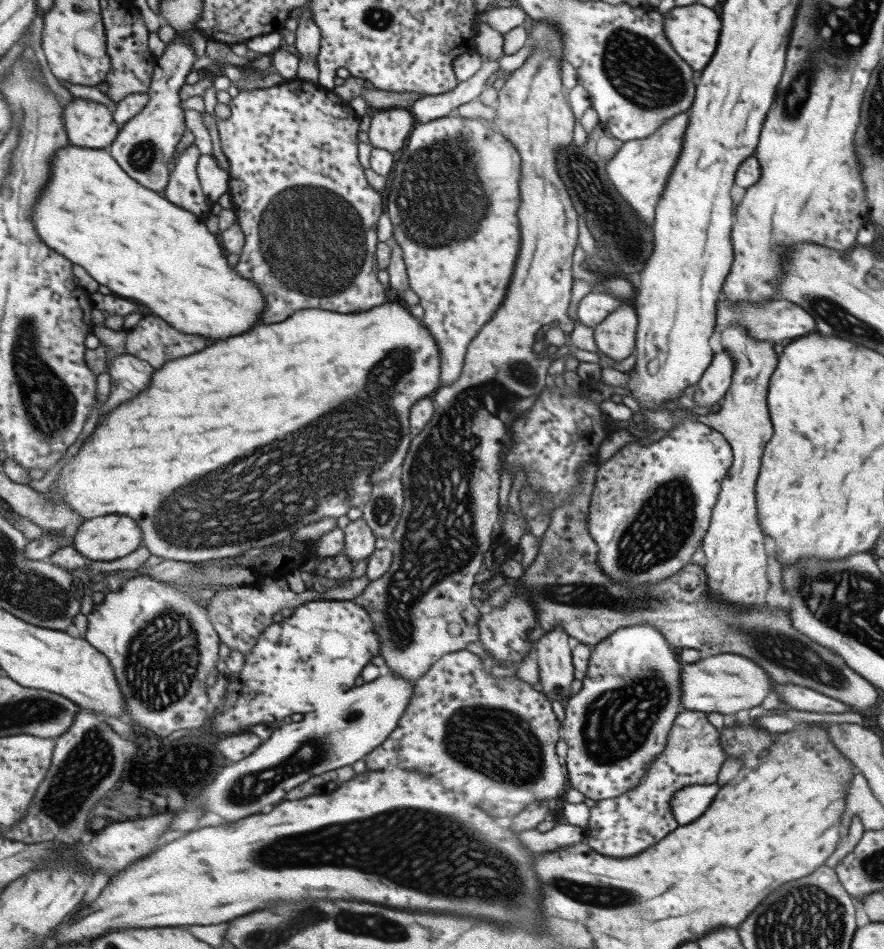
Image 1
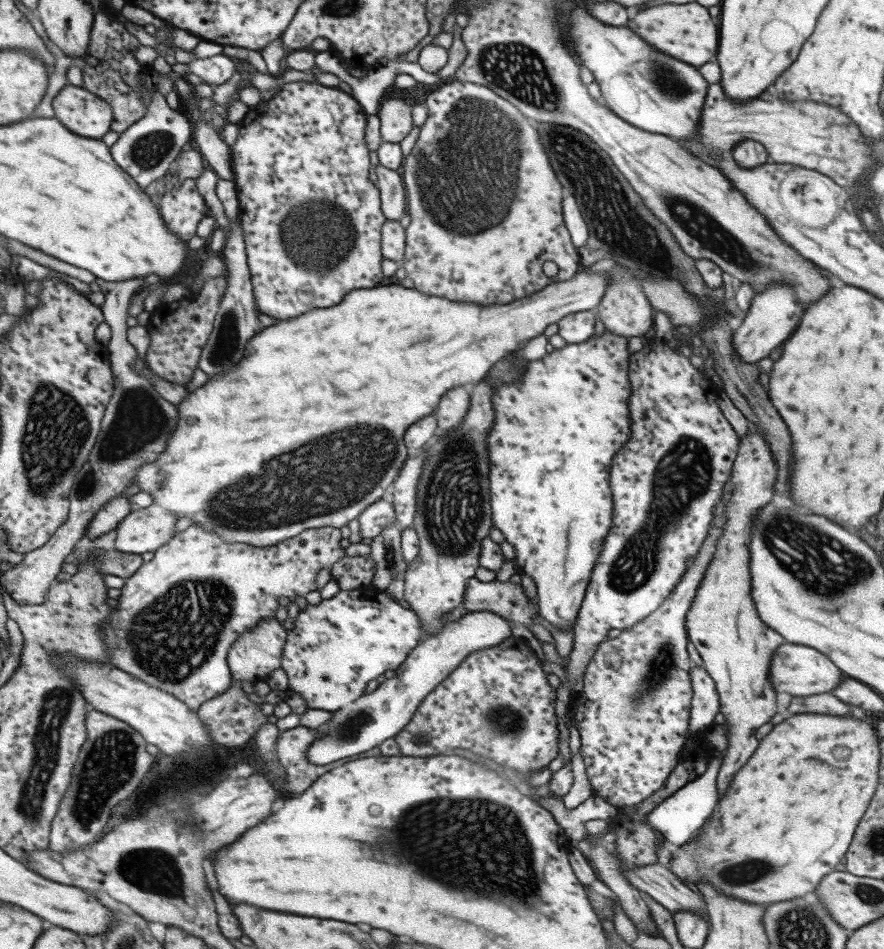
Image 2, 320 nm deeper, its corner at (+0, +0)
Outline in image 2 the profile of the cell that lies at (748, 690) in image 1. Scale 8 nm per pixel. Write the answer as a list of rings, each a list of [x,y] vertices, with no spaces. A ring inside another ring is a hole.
[[[784,642],[775,649],[768,666],[768,679],[773,692],[787,693],[791,697],[807,697],[815,694],[830,693],[841,681],[841,671],[818,650]]]

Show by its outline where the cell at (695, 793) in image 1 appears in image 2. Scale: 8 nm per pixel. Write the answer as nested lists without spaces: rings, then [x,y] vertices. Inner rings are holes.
[[[712,751],[714,755],[708,760],[706,769],[700,777],[685,784],[684,788],[676,790],[664,798],[651,812],[645,815],[646,823],[663,835],[665,841],[674,845],[687,842],[693,834],[707,821],[718,802],[716,791],[716,774],[720,767],[721,753]]]

